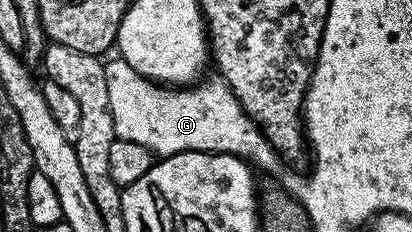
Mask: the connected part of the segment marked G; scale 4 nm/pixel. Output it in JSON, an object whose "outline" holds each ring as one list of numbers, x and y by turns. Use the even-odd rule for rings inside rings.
{"outline":[[109,59,105,63,104,73,106,90,110,94,110,114,114,114,114,130,119,139,138,142,138,146,146,146,160,158,173,156,179,152,226,152,229,156,238,156,251,162,257,169,260,167,272,172,276,167,281,167,280,157,276,155,270,142,260,133,260,127,249,118,236,95,228,89,223,80,201,79,191,86,165,86,163,83,148,79,147,76,138,75,124,59,115,59,112,61]]}

